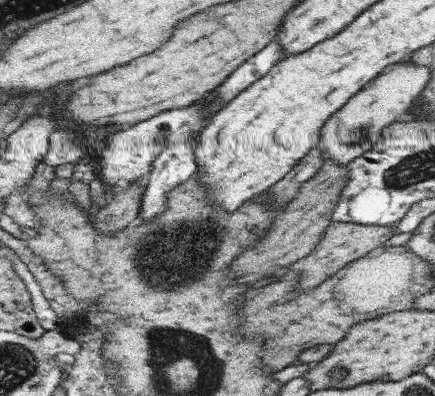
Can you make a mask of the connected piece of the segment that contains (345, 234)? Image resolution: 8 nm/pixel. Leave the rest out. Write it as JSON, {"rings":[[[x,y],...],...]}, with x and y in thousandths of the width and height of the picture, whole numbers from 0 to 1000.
{"rings":[[[763,561],[763,568],[754,571],[752,588],[745,591],[743,609],[726,621],[726,631],[671,667],[669,679],[680,694],[692,697],[692,705],[685,707],[690,715],[685,730],[703,737],[731,727],[749,705],[759,705],[770,689],[786,682],[786,674],[818,662],[862,629],[880,626],[883,614],[892,604],[901,604],[901,593],[910,588],[910,578],[901,578],[899,571],[839,571],[823,563]]]}

